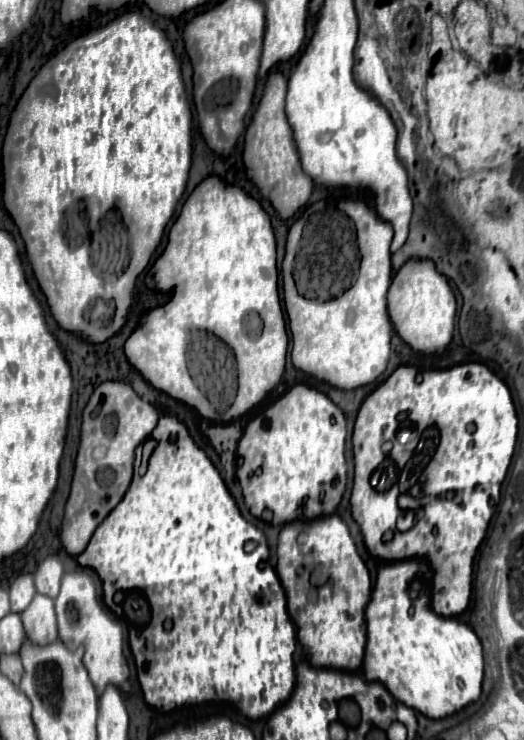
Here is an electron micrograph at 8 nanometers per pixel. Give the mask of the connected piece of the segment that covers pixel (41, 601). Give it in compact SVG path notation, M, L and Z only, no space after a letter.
M36 593L32 603L26 607L26 611L22 611L20 617L26 629L26 639L30 639L30 643L44 647L46 643L54 643L54 639L58 639L54 601L50 597Z

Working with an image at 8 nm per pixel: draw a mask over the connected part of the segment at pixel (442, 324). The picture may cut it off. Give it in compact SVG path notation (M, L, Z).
M408 261L392 279L388 291L388 315L396 333L416 353L438 355L444 353L454 335L456 299L444 275L434 269L430 261Z

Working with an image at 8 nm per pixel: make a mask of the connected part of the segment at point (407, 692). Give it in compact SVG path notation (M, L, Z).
M410 559L398 563L386 563L380 567L372 599L366 607L366 653L362 675L366 681L382 683L400 703L414 707L430 719L442 719L462 711L466 705L476 701L482 693L482 645L470 625L454 619L440 617L430 607L430 581L432 571L426 561Z

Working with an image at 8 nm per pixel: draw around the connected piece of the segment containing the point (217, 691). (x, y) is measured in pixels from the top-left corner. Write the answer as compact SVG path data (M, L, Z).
M162 415L160 417L160 421L158 421L158 425L156 425L156 429L152 431L152 439L156 439L156 443L158 443L158 447L154 449L154 453L152 453L152 457L150 457L150 467L148 467L148 471L146 471L146 475L144 477L138 477L132 485L130 485L130 489L128 489L128 493L124 495L124 499L112 509L112 513L104 519L104 523L94 531L94 535L92 535L92 539L90 539L90 543L88 543L88 547L84 549L84 553L80 553L76 559L78 559L78 563L82 565L82 567L88 567L88 569L94 569L96 573L98 573L98 577L100 577L100 581L102 581L102 591L104 591L104 603L106 603L106 607L114 613L114 615L120 615L122 619L124 619L124 615L122 615L122 605L120 603L116 603L116 593L118 591L132 591L132 589L136 589L136 591L146 591L146 599L150 599L150 605L152 605L152 617L150 617L150 623L138 633L138 635L132 635L132 637L138 637L138 639L130 639L130 649L132 649L132 655L134 655L134 659L136 659L136 669L138 669L138 681L140 681L140 685L142 685L142 693L144 693L144 699L146 699L146 703L150 705L150 707L154 707L154 709L162 709L162 711L170 711L170 709L176 709L176 707L182 707L182 705L188 705L188 703L206 703L206 701L216 701L216 699L228 699L228 701L232 701L232 703L242 703L242 715L246 715L248 719L252 719L252 721L258 721L258 719L262 719L262 717L268 717L270 713L274 713L290 695L292 695L292 691L294 691L294 679L296 679L296 671L294 671L294 651L296 651L296 631L294 631L294 623L290 621L290 615L288 615L287 606L286 606L286 595L284 595L284 589L282 589L282 585L280 585L280 579L278 579L278 575L276 575L276 571L266 563L266 559L268 559L268 547L266 547L266 537L264 537L264 533L260 531L260 529L256 529L252 523L248 523L242 515L240 515L240 511L238 511L238 507L236 507L236 503L234 503L234 499L232 499L232 495L228 493L228 489L226 489L226 485L224 485L224 481L222 481L222 477L220 477L220 473L216 471L216 467L212 465L212 461L208 459L208 455L202 451L202 449L198 449L196 445L194 445L194 441L192 441L192 437L188 435L188 429L176 419L176 417L168 417L168 415Z

